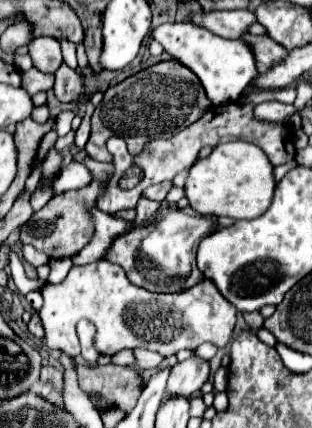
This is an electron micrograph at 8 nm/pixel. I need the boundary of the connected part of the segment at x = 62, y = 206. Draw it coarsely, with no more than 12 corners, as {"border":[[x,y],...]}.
{"border":[[88,157],[92,181],[52,197],[20,227],[50,259],[74,257],[94,237],[90,209],[112,163]]}

